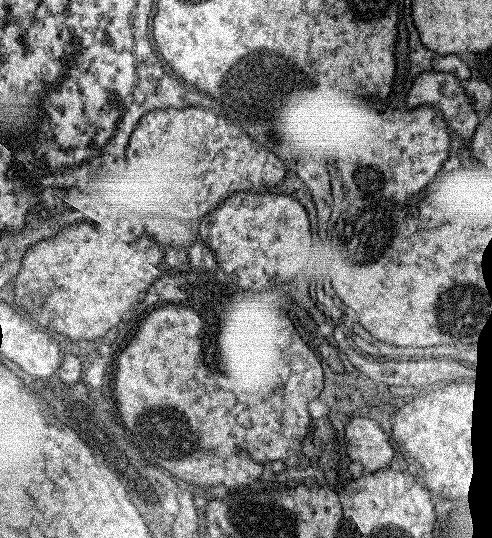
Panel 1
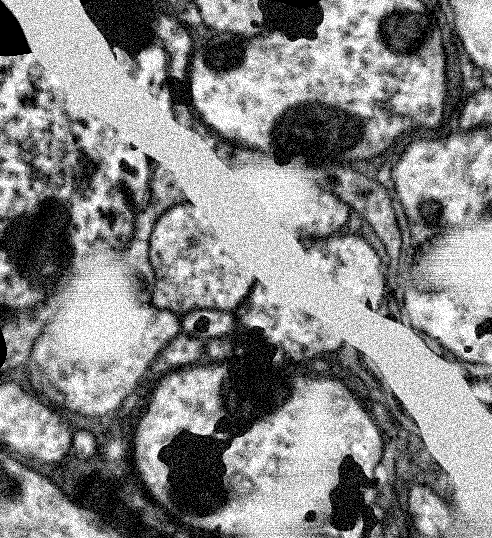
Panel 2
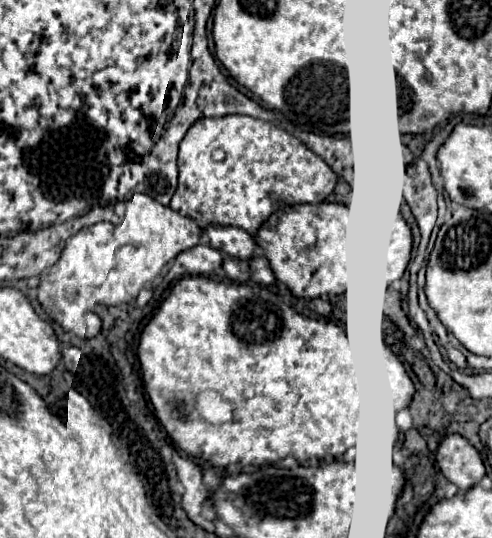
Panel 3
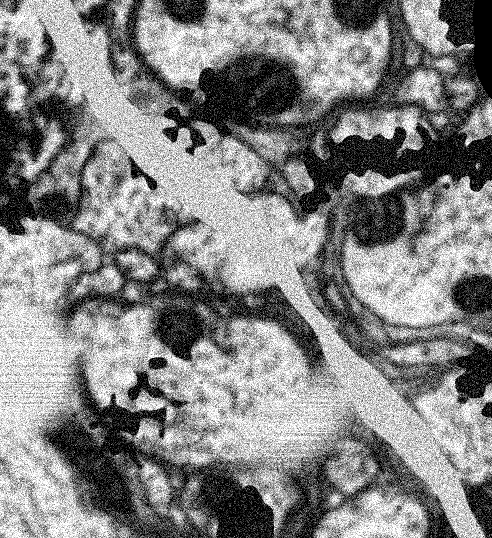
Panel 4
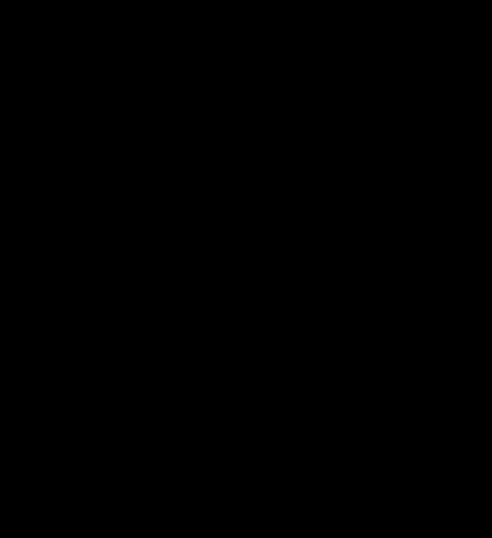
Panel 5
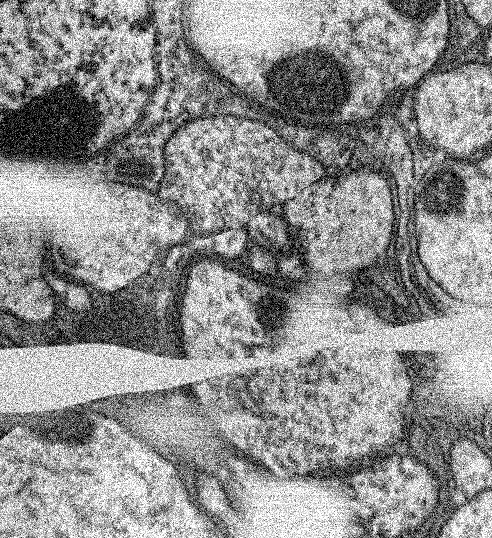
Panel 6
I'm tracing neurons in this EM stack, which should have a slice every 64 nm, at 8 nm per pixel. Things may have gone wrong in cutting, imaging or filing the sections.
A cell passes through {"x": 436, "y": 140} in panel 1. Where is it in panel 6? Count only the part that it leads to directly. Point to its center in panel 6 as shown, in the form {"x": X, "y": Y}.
{"x": 458, "y": 111}

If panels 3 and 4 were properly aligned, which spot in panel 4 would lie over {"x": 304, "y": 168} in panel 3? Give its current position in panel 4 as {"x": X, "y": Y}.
{"x": 236, "y": 159}

